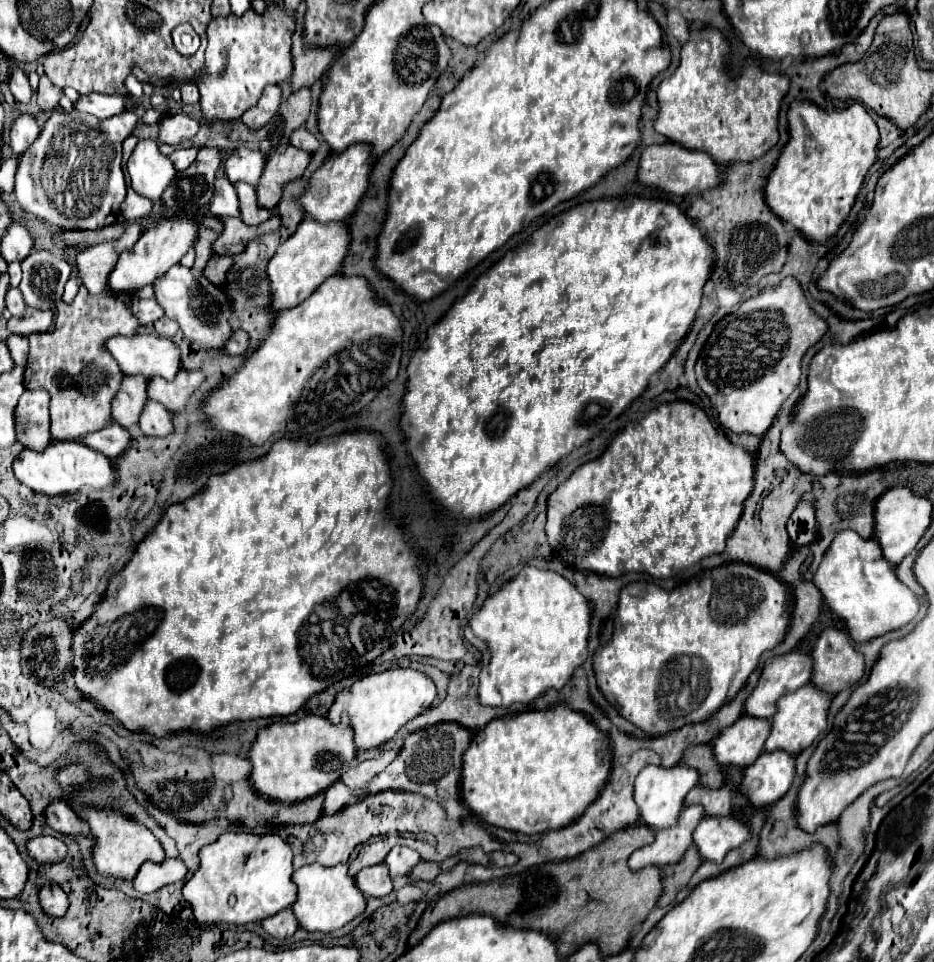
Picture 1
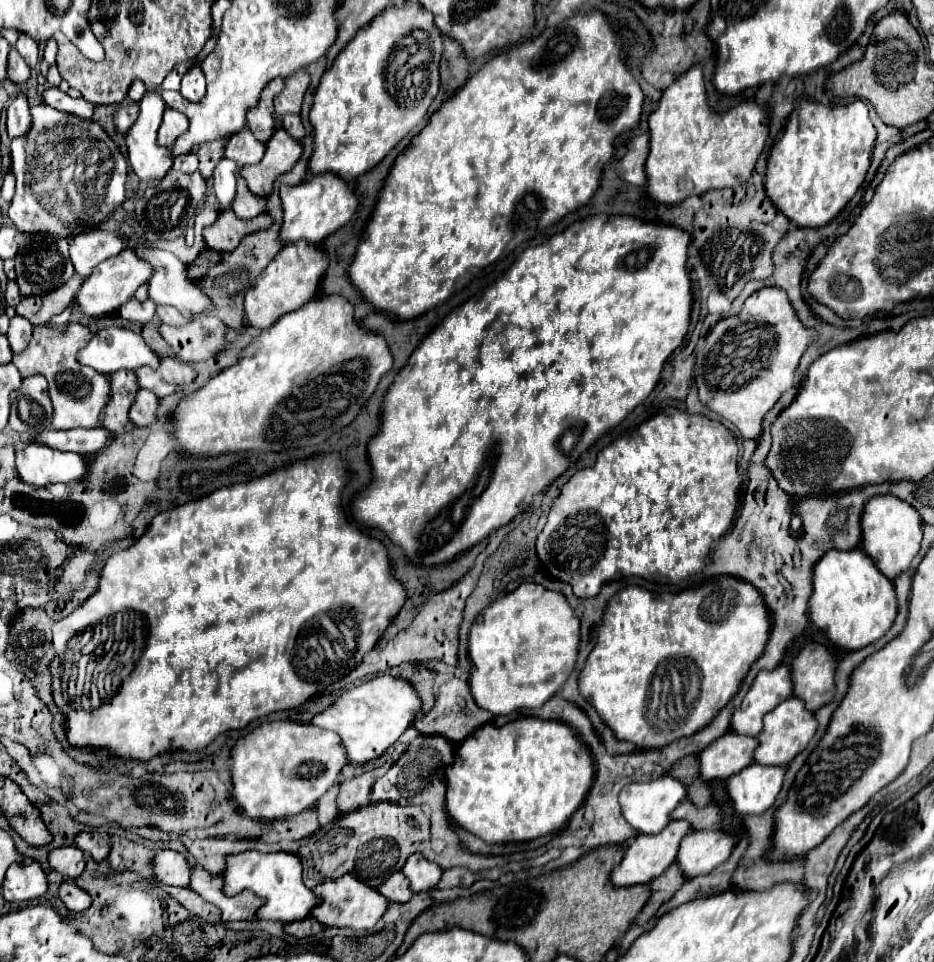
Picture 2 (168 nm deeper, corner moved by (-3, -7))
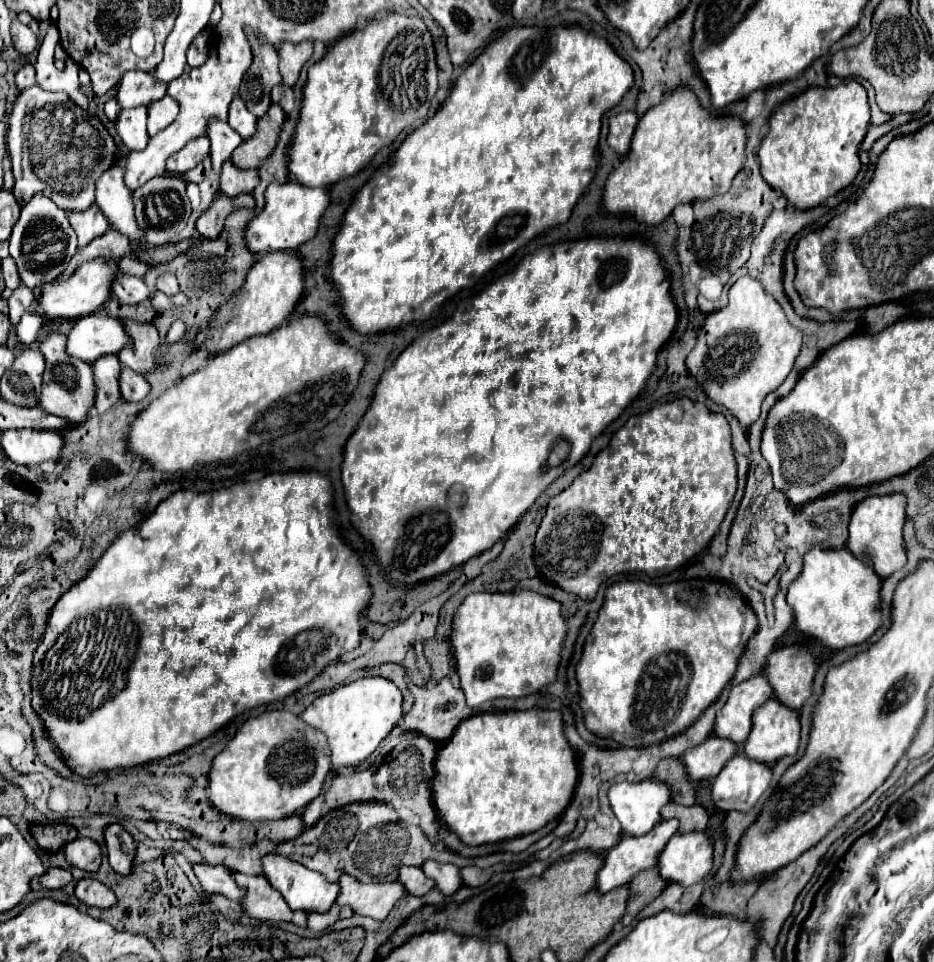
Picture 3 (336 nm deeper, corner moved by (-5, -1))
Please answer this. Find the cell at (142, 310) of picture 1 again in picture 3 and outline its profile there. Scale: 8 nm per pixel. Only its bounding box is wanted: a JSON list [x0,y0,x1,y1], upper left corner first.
[114,273,150,305]

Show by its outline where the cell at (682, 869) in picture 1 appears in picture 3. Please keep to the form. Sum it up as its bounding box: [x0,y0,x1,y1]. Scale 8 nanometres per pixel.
[622,867,668,927]

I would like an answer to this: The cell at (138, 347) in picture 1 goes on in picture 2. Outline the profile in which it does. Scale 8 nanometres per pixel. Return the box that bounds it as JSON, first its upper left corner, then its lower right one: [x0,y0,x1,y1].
[78,327,160,375]

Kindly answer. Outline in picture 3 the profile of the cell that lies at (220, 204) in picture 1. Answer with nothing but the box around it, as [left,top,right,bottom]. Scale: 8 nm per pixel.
[206,119,242,173]

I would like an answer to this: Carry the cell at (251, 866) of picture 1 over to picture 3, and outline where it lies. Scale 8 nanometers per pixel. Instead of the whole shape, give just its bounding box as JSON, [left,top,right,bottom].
[262,855,338,913]

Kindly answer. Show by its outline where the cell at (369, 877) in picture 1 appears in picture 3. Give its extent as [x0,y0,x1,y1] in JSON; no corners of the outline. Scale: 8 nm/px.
[398,867,434,897]

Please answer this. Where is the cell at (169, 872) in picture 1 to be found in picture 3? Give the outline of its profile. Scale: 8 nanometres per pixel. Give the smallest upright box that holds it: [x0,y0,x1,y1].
[234,873,308,927]

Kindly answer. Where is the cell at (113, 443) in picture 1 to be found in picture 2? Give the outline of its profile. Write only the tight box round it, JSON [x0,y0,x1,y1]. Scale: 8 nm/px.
[34,427,112,457]

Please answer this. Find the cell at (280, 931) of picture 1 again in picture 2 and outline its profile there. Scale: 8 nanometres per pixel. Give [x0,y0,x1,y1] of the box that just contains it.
[284,917,324,937]

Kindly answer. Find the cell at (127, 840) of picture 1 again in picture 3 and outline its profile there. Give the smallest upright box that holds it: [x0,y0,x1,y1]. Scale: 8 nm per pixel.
[192,865,242,903]

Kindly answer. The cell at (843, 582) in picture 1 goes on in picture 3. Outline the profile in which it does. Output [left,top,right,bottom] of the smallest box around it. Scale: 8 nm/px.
[786,547,882,651]

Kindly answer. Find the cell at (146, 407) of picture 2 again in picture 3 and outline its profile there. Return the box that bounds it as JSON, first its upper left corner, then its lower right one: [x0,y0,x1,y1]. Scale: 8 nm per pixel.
[120,367,150,401]

